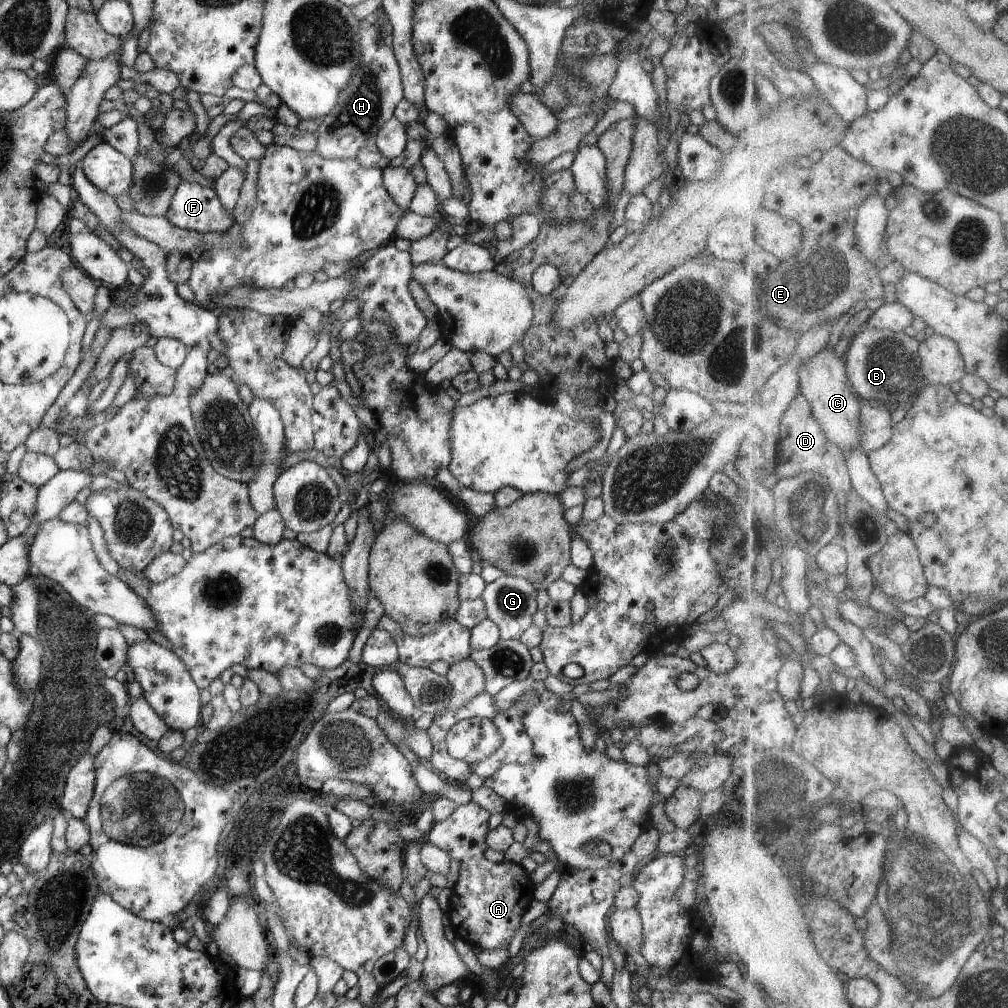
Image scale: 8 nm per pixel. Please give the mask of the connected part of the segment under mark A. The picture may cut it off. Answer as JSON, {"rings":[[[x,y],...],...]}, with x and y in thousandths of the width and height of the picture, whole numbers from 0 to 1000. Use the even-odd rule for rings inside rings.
{"rings":[[[470,795],[454,799],[442,813],[431,816],[423,825],[423,833],[443,845],[450,853],[456,853],[456,868],[448,881],[442,908],[451,929],[478,942],[505,940],[506,933],[516,921],[518,908],[530,893],[530,874],[518,858],[499,853],[495,856],[480,850],[481,834],[485,824],[486,805]]]}

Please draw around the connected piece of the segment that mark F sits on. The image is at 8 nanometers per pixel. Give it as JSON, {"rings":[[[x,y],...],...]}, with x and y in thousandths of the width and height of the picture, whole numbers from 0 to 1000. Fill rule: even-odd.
{"rings":[[[182,179],[163,216],[177,226],[199,231],[223,229],[232,220],[231,213],[222,208],[210,186]]]}

